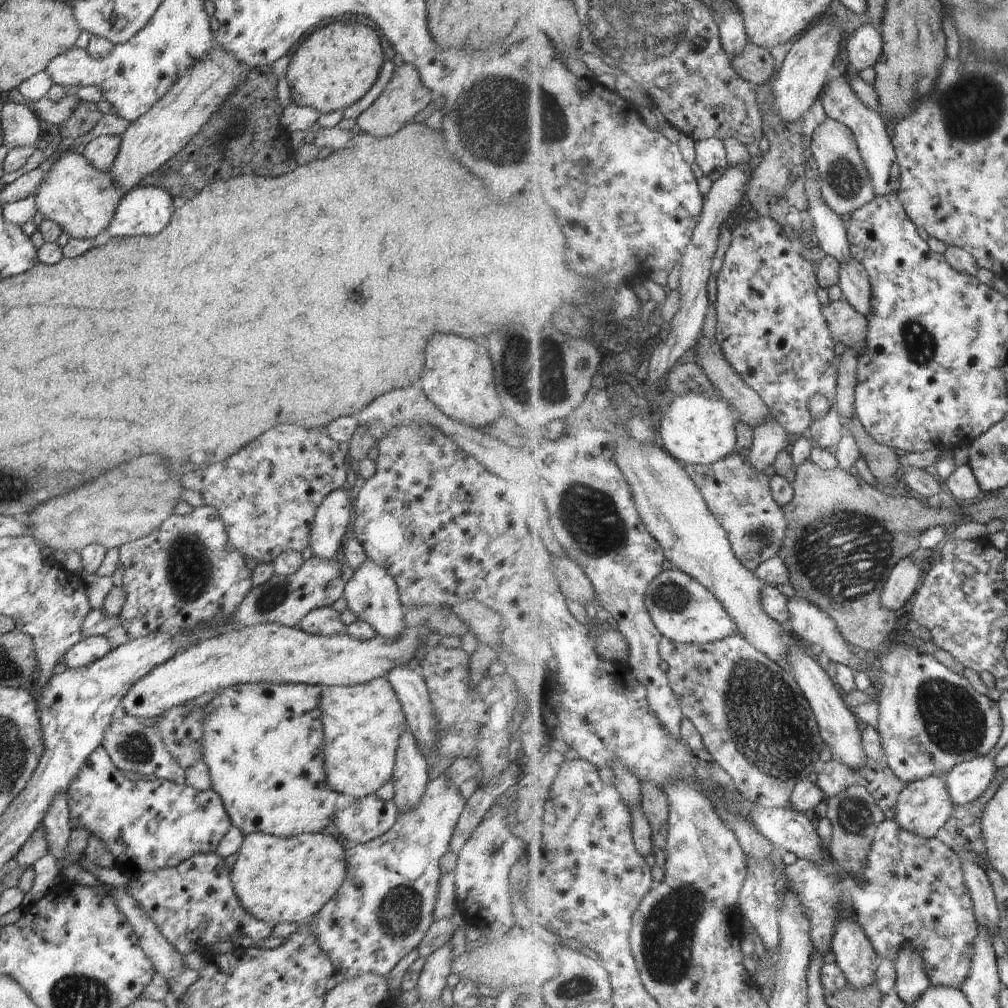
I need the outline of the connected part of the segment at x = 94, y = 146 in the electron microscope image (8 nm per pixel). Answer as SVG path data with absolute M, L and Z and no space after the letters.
M97 136L82 149L86 160L98 170L108 173L115 163L121 146L121 136Z

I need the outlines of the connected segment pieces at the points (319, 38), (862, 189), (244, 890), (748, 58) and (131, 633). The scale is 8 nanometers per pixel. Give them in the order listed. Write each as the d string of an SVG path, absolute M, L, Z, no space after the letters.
M332 22L312 32L290 59L286 82L292 102L328 114L358 102L376 82L384 62L382 46L371 27L357 22Z
M827 118L816 128L809 150L817 160L824 198L840 216L852 215L878 198L873 176L864 160L855 132L843 122Z
M252 833L244 837L238 857L230 873L235 895L240 904L270 928L283 922L304 923L310 920L342 886L346 874L345 850L332 835L302 833L295 837L277 837L268 833Z
M750 42L739 57L732 59L735 69L754 86L766 84L776 73L776 59L770 49Z
M208 505L188 515L170 515L148 536L117 549L121 567L117 581L125 592L119 622L130 640L156 633L195 633L200 627L215 629L253 587L252 571L229 541L218 511Z

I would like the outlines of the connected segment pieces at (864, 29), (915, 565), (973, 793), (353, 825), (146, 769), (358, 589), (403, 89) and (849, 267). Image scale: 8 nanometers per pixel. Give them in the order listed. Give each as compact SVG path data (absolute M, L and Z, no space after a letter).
M865 19L865 23L845 42L853 71L876 67L885 49L883 33Z
M912 557L904 559L893 570L884 589L884 606L891 611L901 612L900 608L904 608L919 591L925 576L922 561L912 560Z
M992 755L963 762L948 774L948 784L955 804L968 804L980 799L992 786L999 766Z
M374 794L361 799L354 799L348 808L337 809L333 823L342 833L342 838L347 838L352 842L367 843L386 834L394 826L398 813L399 810L392 800L383 801Z
M120 706L114 711L101 745L106 749L114 766L122 772L132 770L132 772L140 774L152 774L158 779L166 779L179 785L185 785L185 769L169 754L164 741L155 728L142 725L137 718L124 712Z
M366 560L360 568L356 569L352 577L345 583L343 597L350 609L358 619L367 622L384 638L399 637L406 628L406 609L400 602L398 587L394 579L386 572L383 566L377 565L373 560Z
M408 63L394 69L384 92L357 118L362 133L373 137L389 137L396 134L405 124L412 123L414 116L422 112L432 100L432 91L422 84L419 72Z
M856 257L840 266L840 281L844 298L867 317L873 312L874 289L868 269Z

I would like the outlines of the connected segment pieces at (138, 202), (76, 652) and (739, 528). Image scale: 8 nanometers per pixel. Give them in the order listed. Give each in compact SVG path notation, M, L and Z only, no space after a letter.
M136 186L130 189L118 203L107 231L111 239L114 237L117 239L130 238L140 235L156 236L156 233L162 232L162 228L169 225L174 211L173 197L164 187Z
M105 635L84 637L65 652L63 660L68 669L82 668L106 656L112 647Z
M737 448L719 463L710 466L685 463L684 466L699 484L712 512L727 529L739 559L756 572L761 564L781 553L787 538L789 518L785 507L773 495L771 479L749 460L749 452Z

